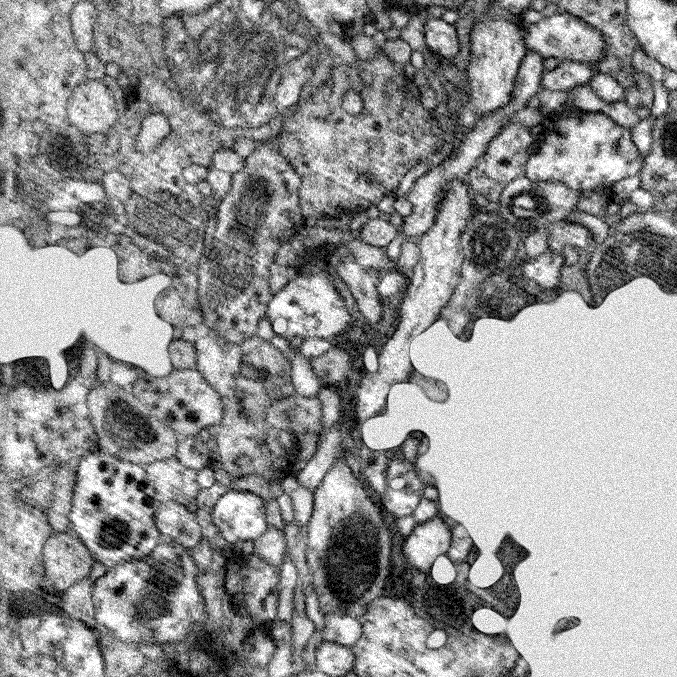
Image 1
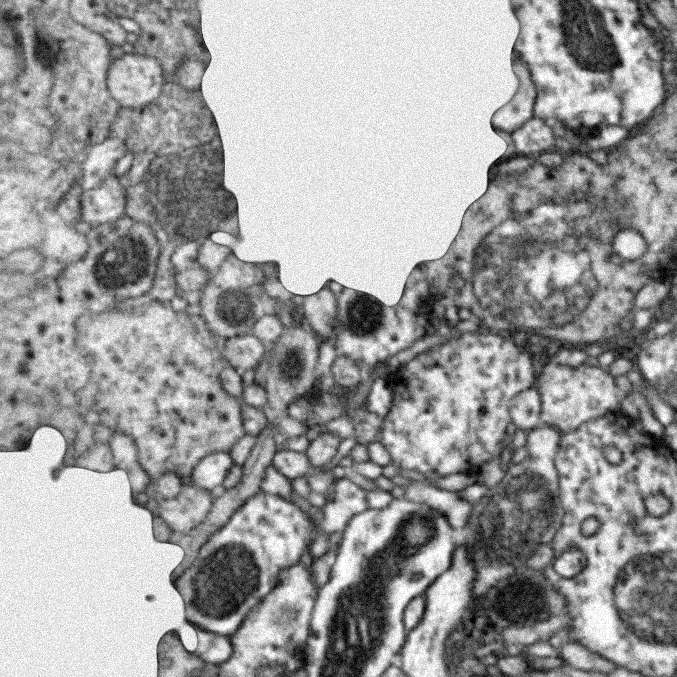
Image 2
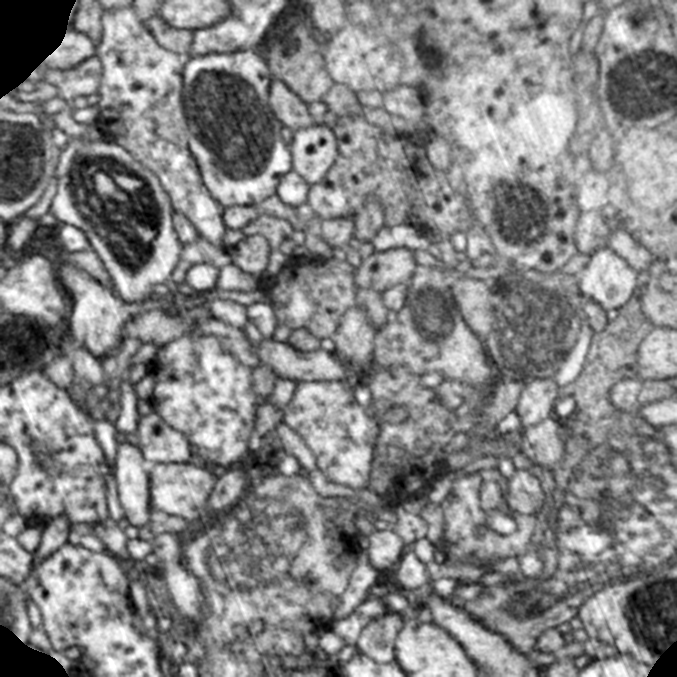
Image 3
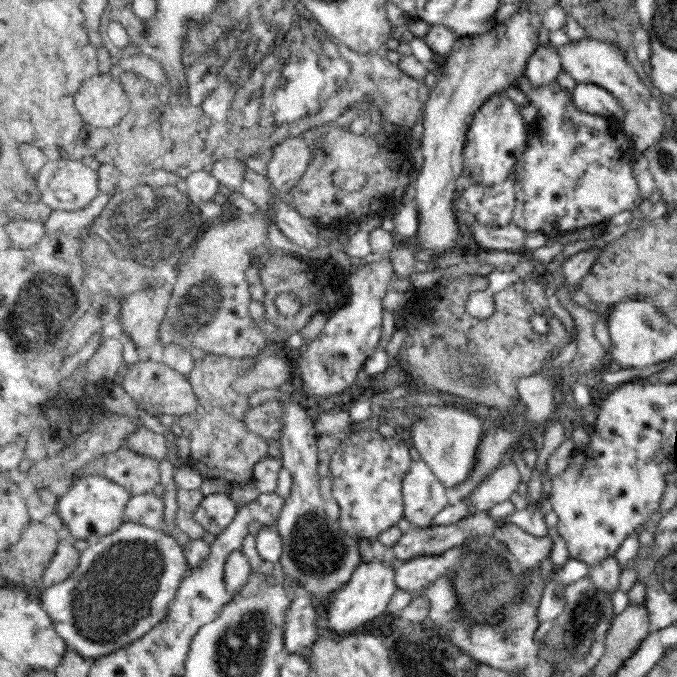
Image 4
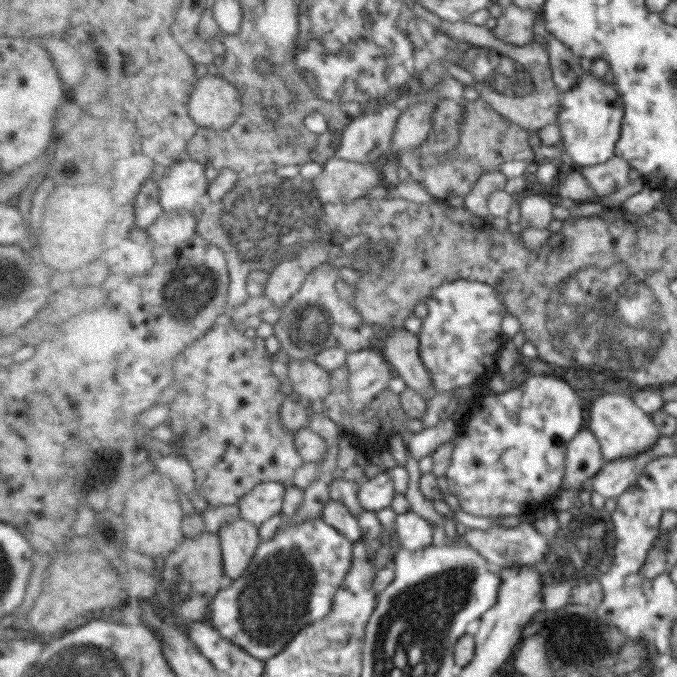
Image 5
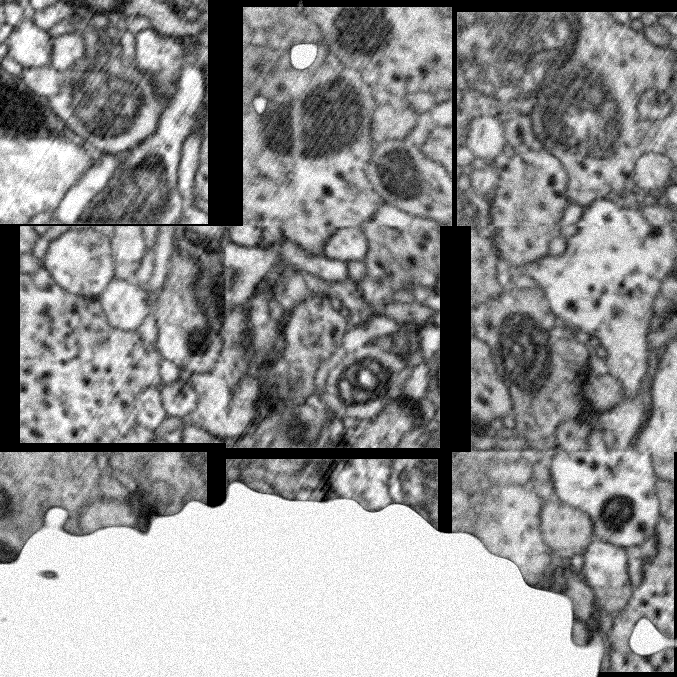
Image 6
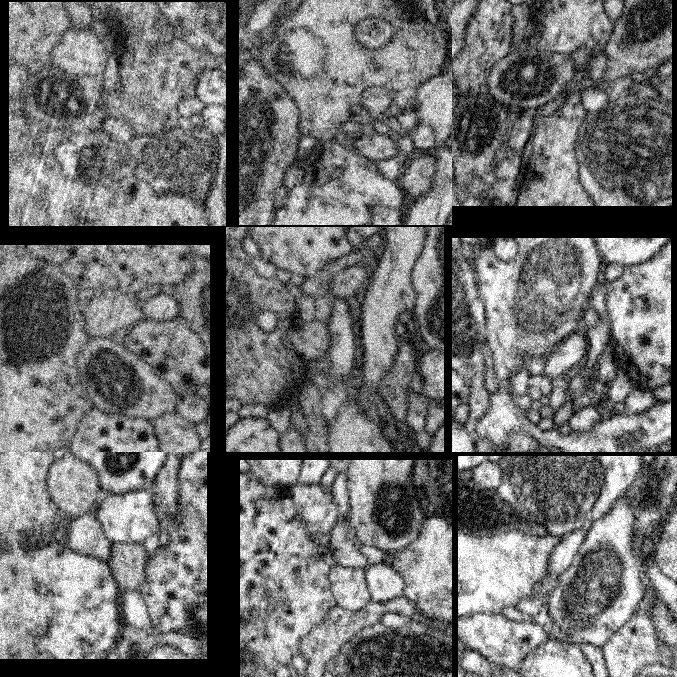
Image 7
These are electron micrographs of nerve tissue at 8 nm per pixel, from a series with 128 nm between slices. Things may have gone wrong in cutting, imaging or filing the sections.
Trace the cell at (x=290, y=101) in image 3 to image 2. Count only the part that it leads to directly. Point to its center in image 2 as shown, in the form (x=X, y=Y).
(x=186, y=513)

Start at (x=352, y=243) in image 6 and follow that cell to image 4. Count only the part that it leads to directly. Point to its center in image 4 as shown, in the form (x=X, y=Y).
(x=590, y=61)

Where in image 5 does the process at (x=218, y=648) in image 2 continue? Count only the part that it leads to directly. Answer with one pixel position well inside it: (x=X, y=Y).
(x=235, y=661)

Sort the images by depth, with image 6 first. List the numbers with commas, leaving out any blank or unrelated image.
6, 7, 1, 4, 3, 5, 2

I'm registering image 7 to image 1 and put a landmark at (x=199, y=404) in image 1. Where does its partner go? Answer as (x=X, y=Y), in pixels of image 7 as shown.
(x=192, y=354)

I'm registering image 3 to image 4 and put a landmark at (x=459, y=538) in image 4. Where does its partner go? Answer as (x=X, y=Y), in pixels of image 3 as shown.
(x=110, y=449)

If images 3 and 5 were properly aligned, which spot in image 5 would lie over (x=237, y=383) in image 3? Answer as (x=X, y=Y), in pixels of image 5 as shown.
(x=486, y=435)

